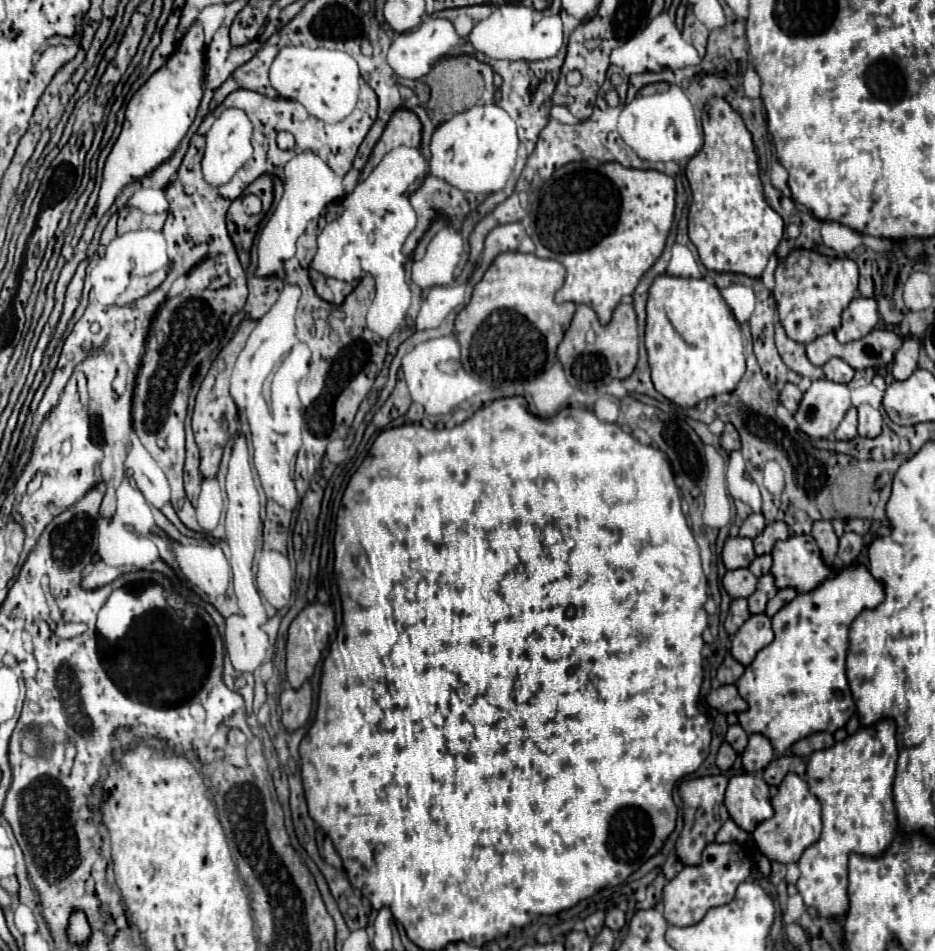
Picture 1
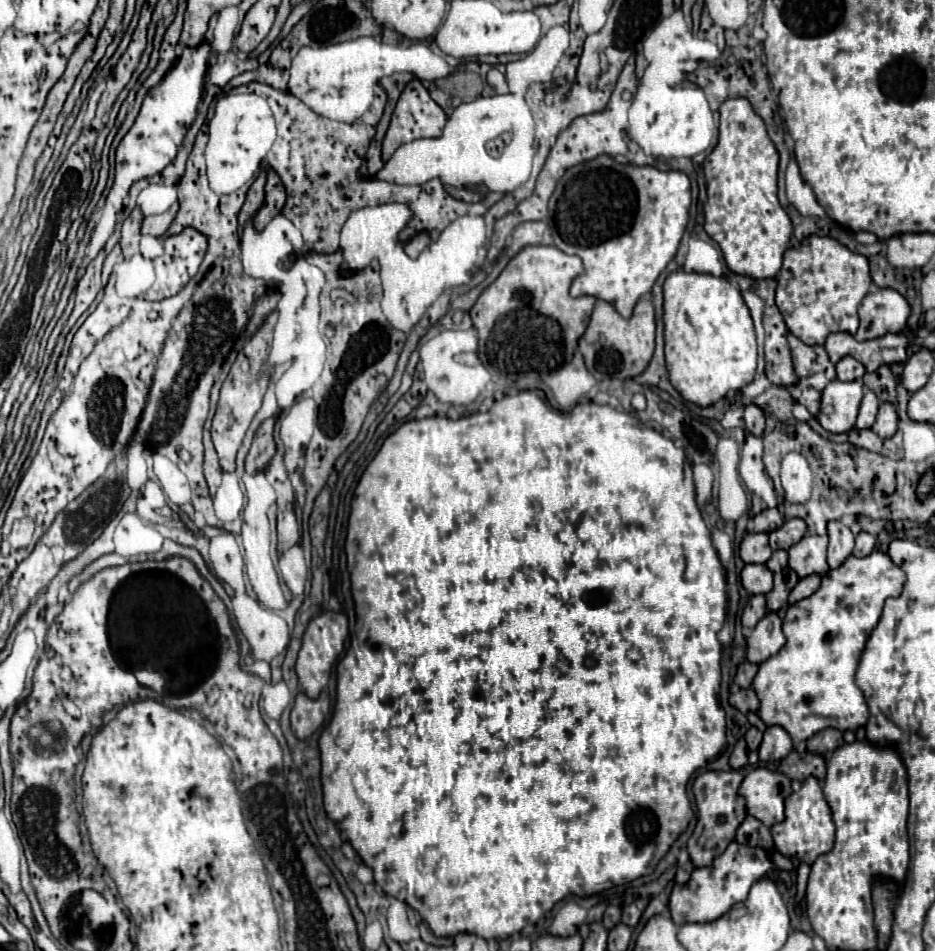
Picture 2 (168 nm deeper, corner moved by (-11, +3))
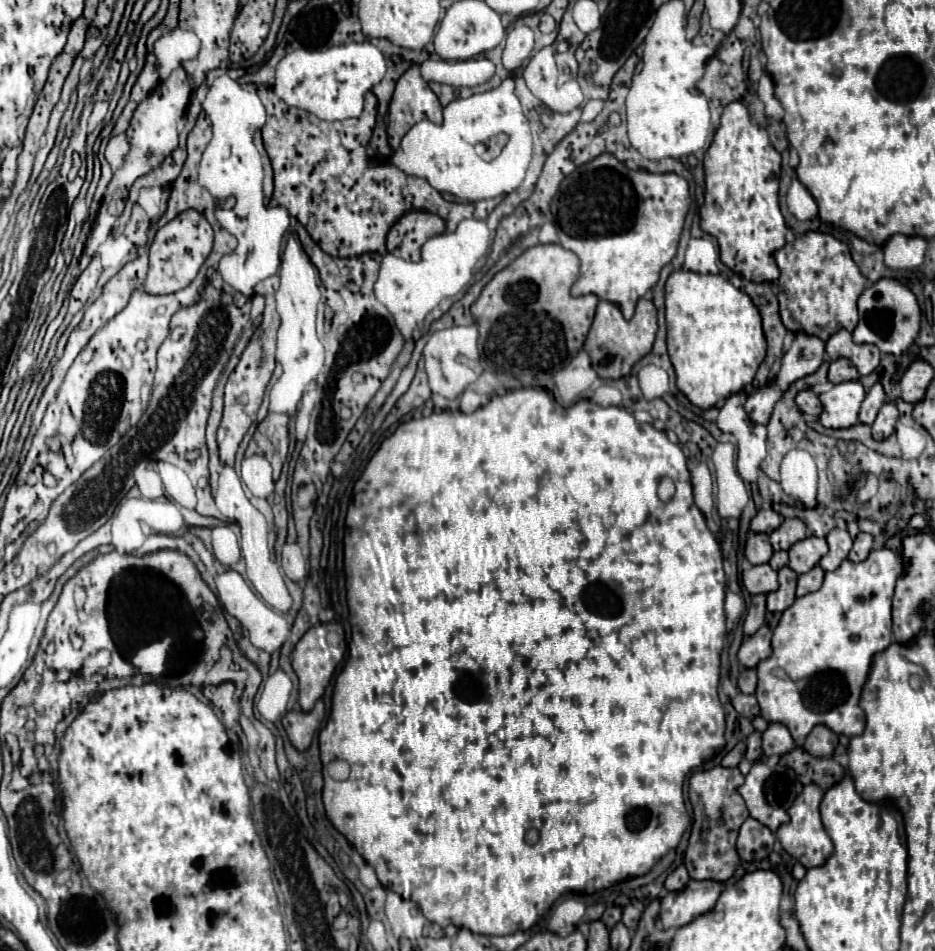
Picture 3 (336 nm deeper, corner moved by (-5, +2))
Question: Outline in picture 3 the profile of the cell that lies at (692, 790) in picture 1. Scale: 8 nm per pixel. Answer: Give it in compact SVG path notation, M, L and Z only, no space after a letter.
M714 767L708 771L694 773L690 777L688 795L694 809L694 823L688 841L688 849L684 855L684 865L692 879L712 879L712 881L728 881L736 867L740 865L740 857L736 853L736 835L740 825L748 819L748 809L744 799L738 795L738 787L744 783L744 775L738 767Z

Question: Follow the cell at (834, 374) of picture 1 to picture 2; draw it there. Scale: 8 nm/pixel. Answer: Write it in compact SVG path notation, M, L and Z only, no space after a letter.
M846 356L836 364L836 372L838 372L838 380L850 382L850 380L860 380L866 370L858 360L854 360L852 356Z

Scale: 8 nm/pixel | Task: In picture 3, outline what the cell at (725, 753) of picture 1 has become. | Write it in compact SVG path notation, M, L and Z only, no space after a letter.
M742 741L736 743L736 747L722 759L722 767L738 767L740 759L744 757L744 751L746 751L746 745Z

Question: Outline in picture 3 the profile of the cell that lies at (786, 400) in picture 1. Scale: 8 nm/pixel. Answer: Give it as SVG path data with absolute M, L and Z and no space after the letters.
M804 389L804 391L800 391L796 395L796 405L806 415L820 415L820 409L822 409L818 395L814 391L810 391L810 389Z

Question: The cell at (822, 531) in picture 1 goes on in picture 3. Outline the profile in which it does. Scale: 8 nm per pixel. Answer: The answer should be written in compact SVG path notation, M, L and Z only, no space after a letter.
M832 529L826 535L826 541L830 551L820 559L820 567L824 571L834 571L848 557L848 551L852 549L852 537L844 529Z

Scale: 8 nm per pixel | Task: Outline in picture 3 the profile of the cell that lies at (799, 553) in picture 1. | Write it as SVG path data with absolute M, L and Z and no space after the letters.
M806 537L802 541L798 541L796 545L792 545L788 549L790 561L788 567L792 571L796 571L798 575L808 573L812 567L818 565L818 561L828 553L828 545L826 539L818 539L818 537Z

